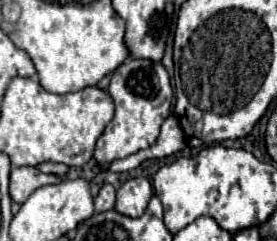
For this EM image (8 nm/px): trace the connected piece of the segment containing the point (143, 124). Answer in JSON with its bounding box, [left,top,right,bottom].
[94,56,172,164]

